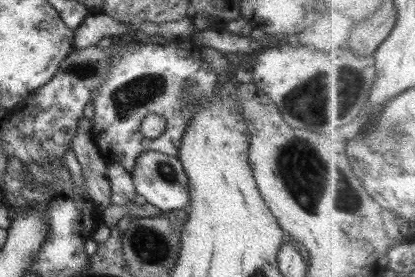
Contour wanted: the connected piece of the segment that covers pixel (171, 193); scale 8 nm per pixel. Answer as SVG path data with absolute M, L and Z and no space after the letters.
M144 151L136 159L131 177L134 187L146 202L158 207L163 212L187 209L190 204L188 176L178 157L156 151Z

